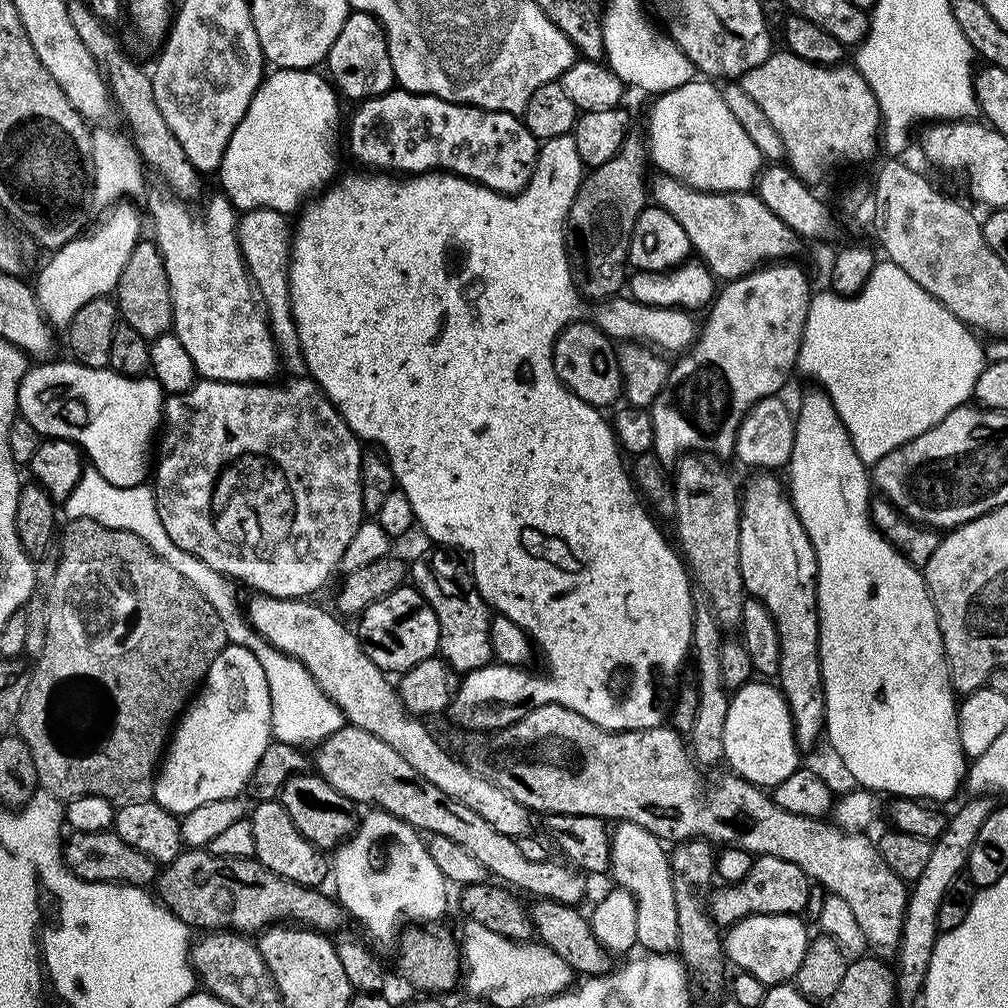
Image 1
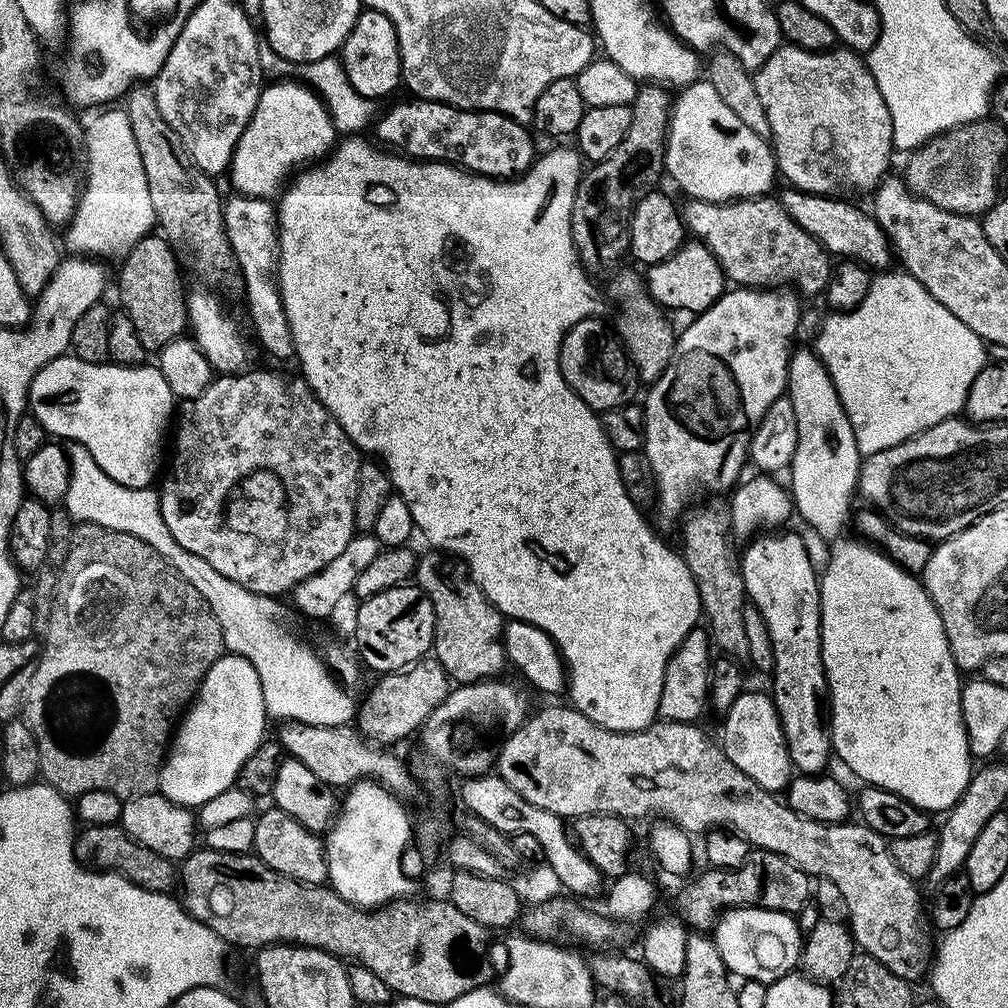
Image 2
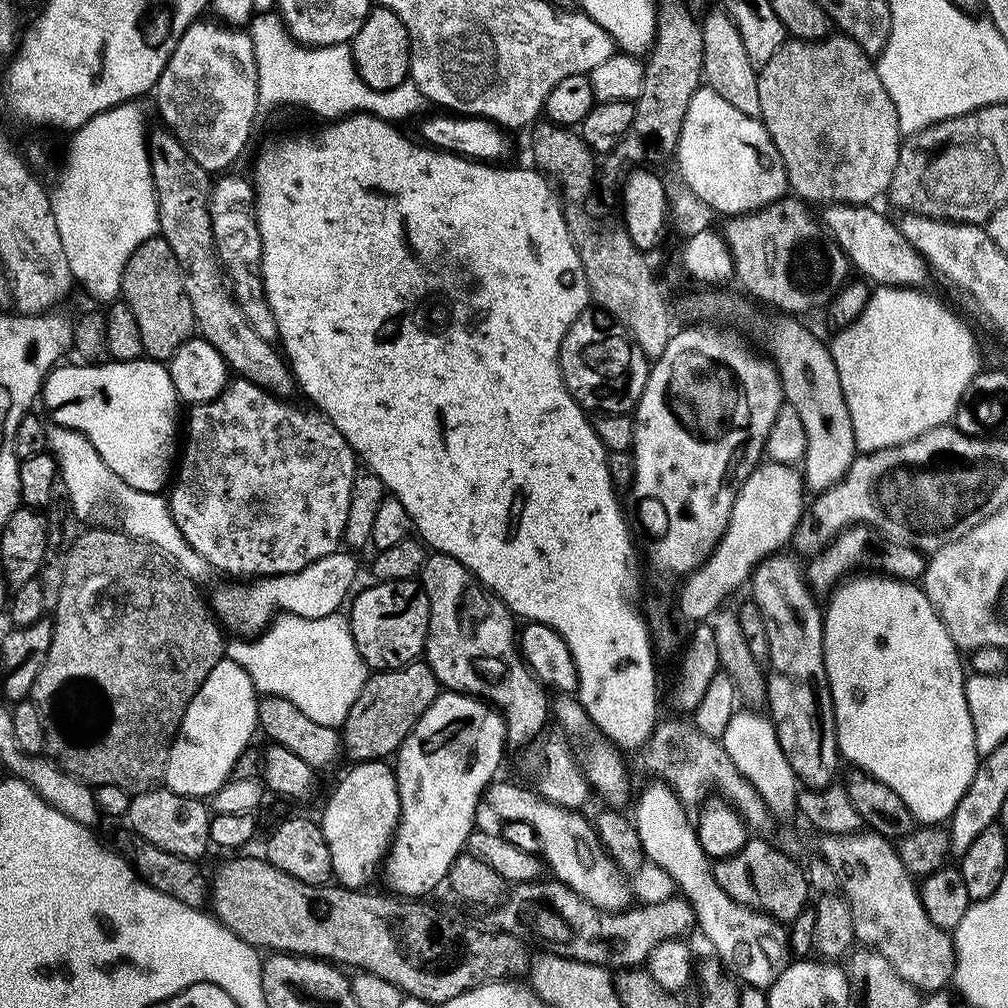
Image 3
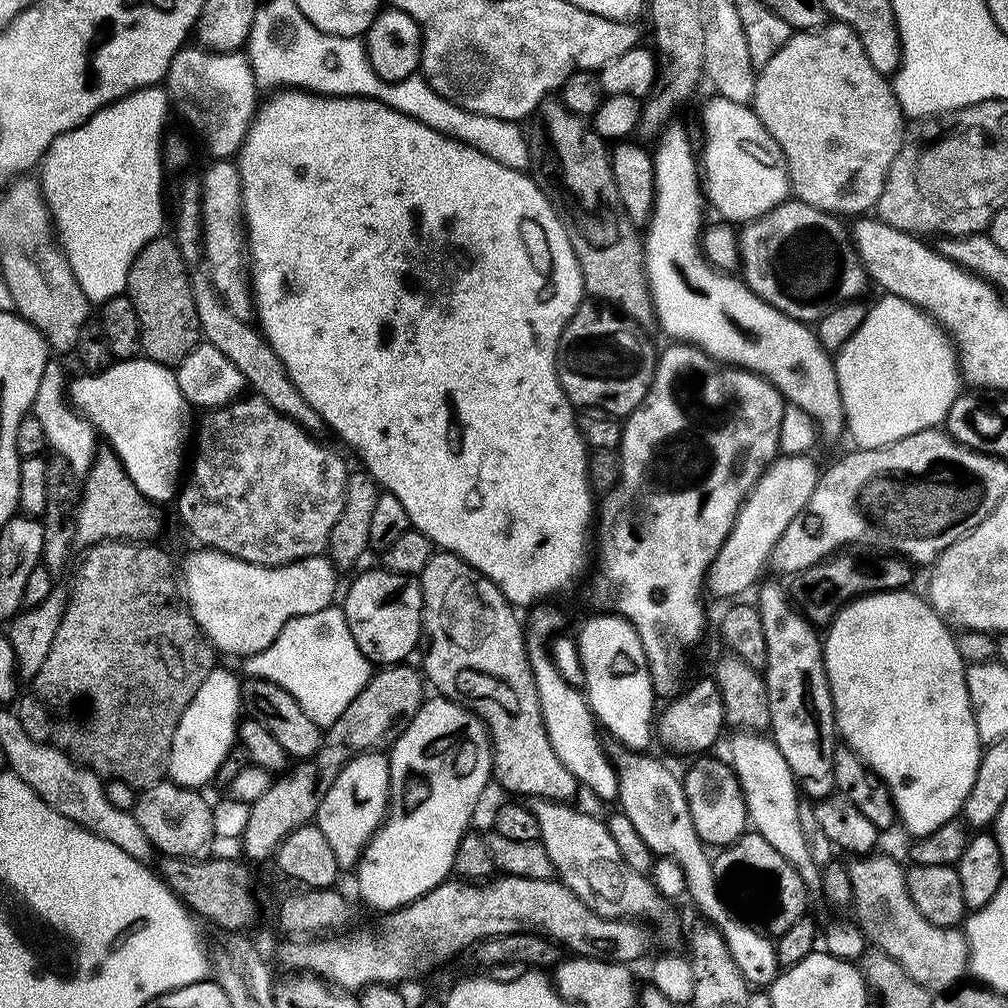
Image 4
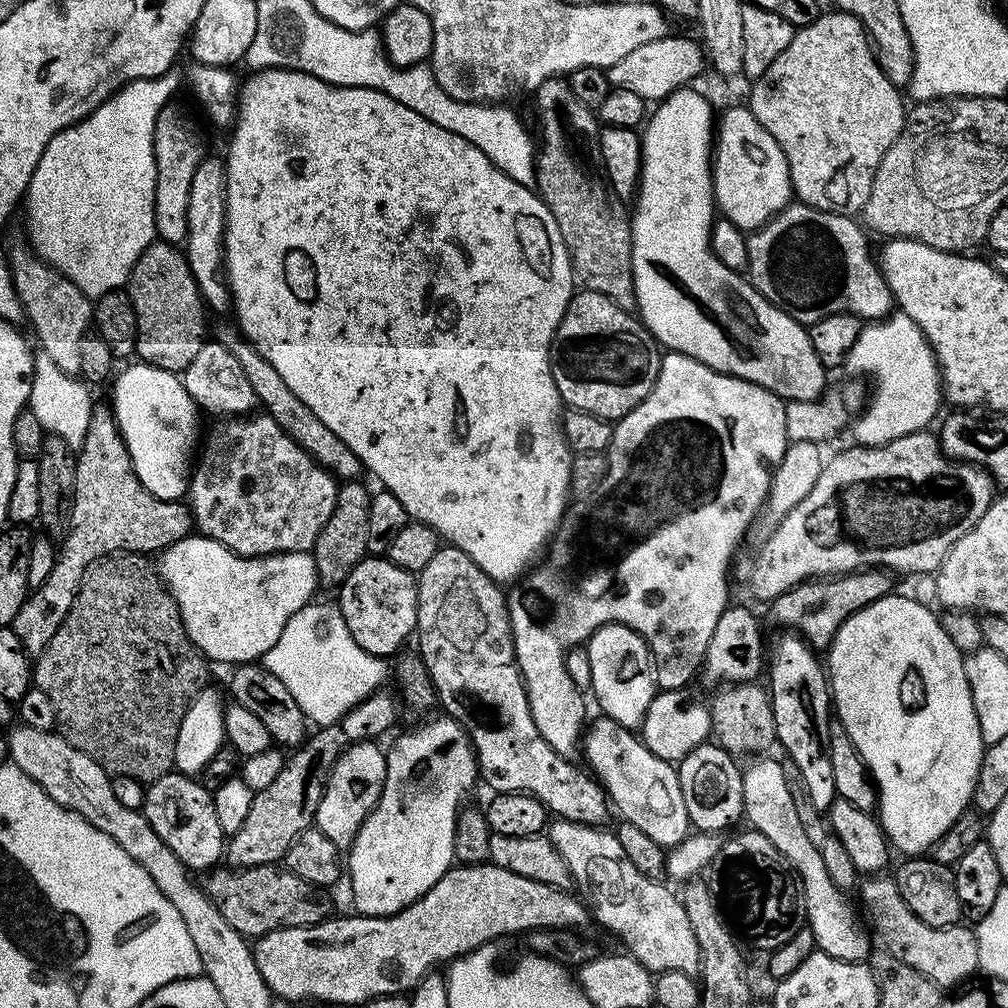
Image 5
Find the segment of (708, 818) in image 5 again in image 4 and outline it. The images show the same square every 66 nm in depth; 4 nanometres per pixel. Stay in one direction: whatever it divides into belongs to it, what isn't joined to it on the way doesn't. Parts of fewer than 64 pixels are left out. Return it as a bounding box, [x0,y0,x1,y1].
[682,754,750,850]

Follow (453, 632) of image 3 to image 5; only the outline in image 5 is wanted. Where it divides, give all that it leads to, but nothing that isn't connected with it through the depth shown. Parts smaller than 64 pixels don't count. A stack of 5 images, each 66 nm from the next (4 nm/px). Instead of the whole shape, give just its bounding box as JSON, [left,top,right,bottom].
[414,546,610,826]

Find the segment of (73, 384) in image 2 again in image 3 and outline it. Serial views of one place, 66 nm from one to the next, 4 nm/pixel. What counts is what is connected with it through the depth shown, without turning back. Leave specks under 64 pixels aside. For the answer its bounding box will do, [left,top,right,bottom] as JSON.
[42,358,178,492]

